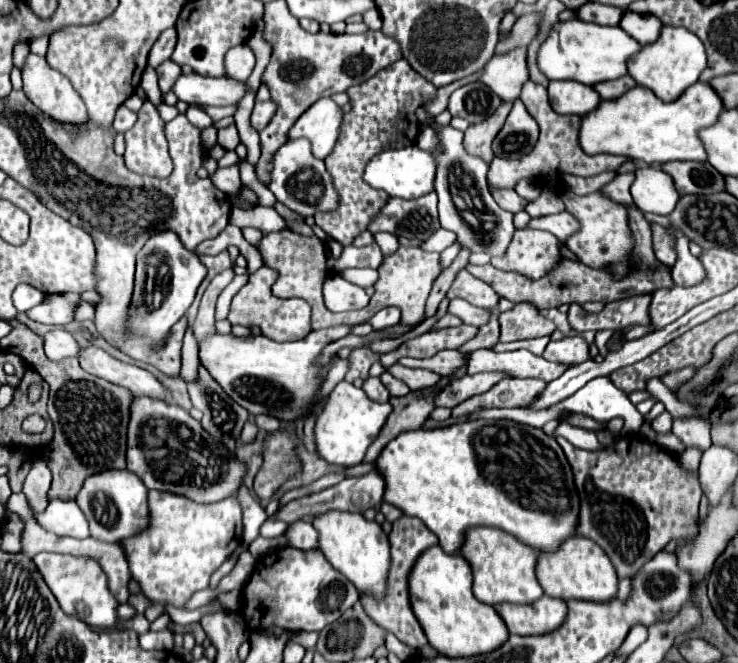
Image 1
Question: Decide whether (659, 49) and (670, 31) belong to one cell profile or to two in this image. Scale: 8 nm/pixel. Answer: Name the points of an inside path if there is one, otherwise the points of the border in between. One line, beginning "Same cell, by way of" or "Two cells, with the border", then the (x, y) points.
Same cell, by way of (667, 42)

